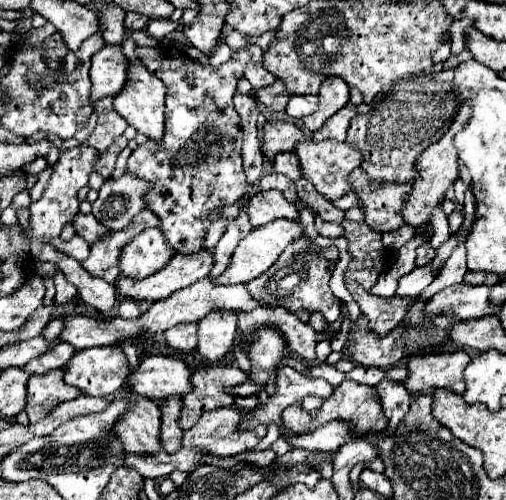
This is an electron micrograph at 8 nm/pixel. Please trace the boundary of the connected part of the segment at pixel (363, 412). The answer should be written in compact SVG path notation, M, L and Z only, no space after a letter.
M344 380L334 394L322 404L322 408L314 410L312 414L312 424L308 426L308 432L316 430L318 426L330 422L330 420L342 420L350 424L350 434L354 436L364 436L368 432L380 432L386 428L386 418L382 414L382 405L379 401L377 390L374 387L358 384L352 380Z

